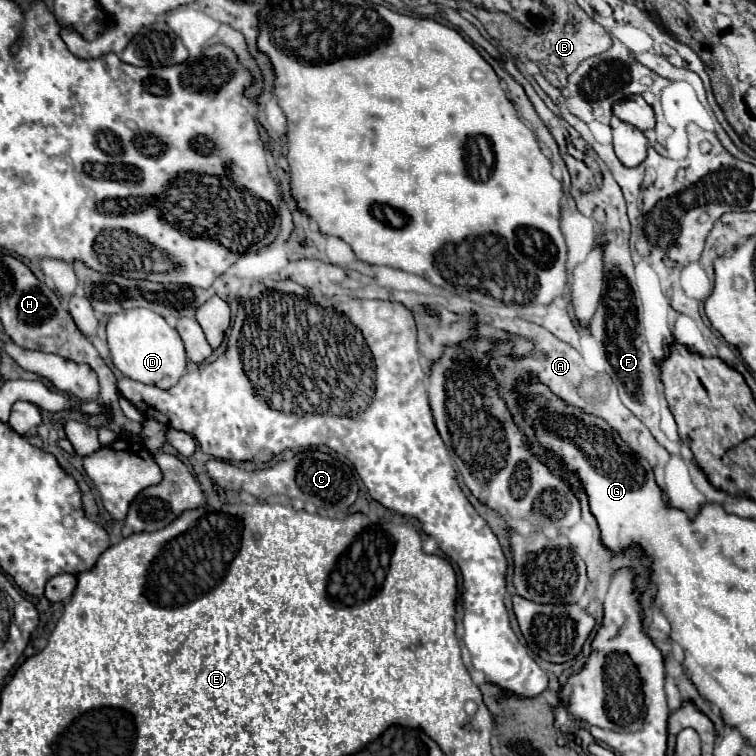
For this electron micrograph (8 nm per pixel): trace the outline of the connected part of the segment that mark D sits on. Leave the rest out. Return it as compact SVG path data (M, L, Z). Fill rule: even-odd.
M134 308L124 310L114 316L110 316L106 324L106 336L108 336L108 348L112 354L114 366L126 376L142 384L150 384L156 388L172 388L178 384L178 380L186 372L186 350L182 344L180 334L170 328L166 322L176 329L178 320L166 320L154 310L146 308ZM165 319L165 320L164 320Z

